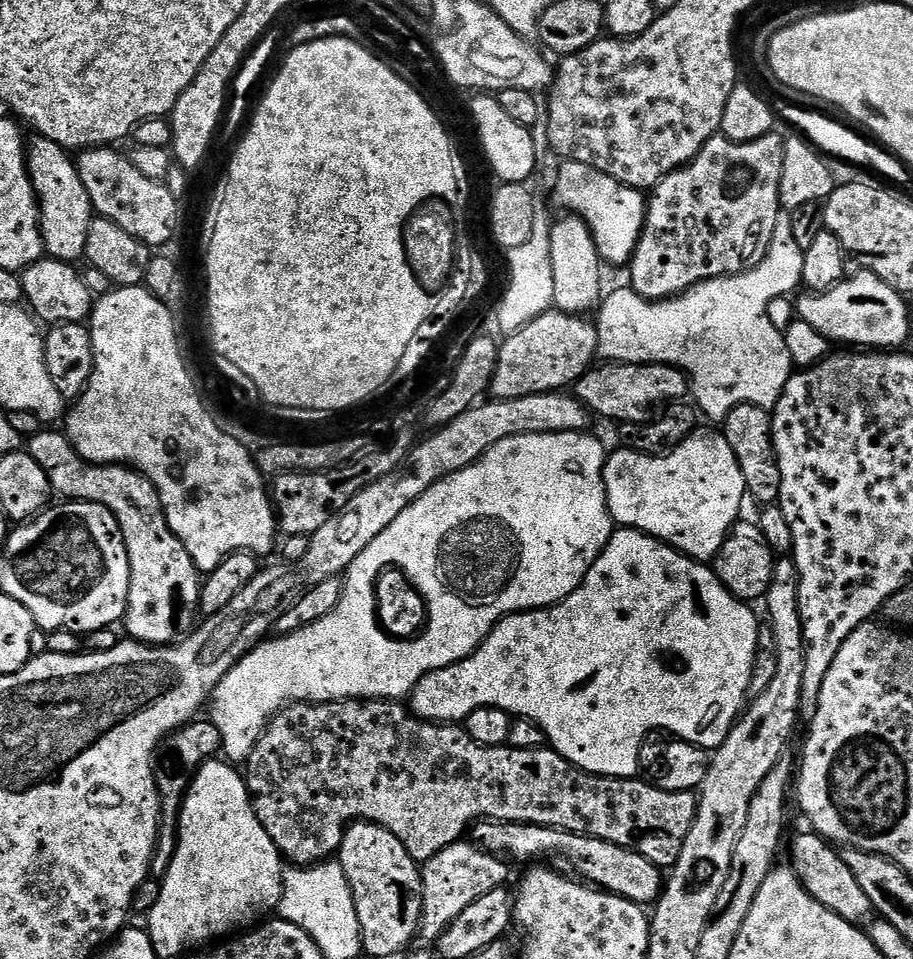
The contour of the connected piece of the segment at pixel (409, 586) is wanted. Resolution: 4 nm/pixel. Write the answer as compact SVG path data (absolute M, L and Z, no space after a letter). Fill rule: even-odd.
M387 560L376 568L376 576L372 576L371 607L376 632L388 644L420 644L432 632L432 601L428 601L425 587L417 581L410 566Z

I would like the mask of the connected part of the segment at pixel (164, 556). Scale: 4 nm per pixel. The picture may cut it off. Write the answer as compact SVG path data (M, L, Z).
M44 430L31 437L27 441L26 450L35 458L38 466L42 466L42 470L48 472L53 493L68 502L106 505L110 514L114 514L124 535L132 567L126 613L127 635L131 639L139 640L141 644L171 645L181 635L180 628L186 627L191 622L192 611L195 613L199 609L202 576L197 572L186 546L182 546L180 539L170 530L170 526L166 522L164 507L154 486L134 468L118 464L89 464L74 451L67 435L60 433L59 436L58 433L52 431L56 430Z

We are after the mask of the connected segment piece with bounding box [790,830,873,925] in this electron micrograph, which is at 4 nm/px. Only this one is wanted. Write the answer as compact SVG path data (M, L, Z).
M812 830L807 831L792 840L792 871L802 882L804 889L815 900L822 902L822 906L826 906L842 919L849 920L851 924L859 925L867 921L873 915L872 903L870 898L866 898L862 886L858 886L858 878L854 878L850 866L846 866L843 855L823 836Z

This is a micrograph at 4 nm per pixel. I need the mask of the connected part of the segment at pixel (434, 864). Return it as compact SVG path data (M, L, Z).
M471 842L451 844L434 858L423 861L419 939L429 942L439 940L450 922L454 922L454 918L458 918L458 914L462 914L466 906L478 902L482 894L490 894L490 890L505 887L509 883L507 866L509 867L499 855L486 852Z

